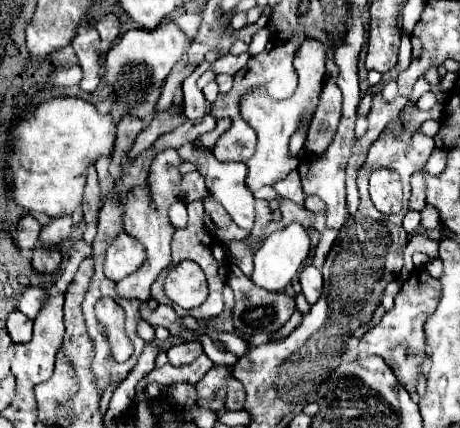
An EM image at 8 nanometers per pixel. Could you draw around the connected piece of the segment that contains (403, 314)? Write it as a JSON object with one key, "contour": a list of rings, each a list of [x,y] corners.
{"contour":[[[417,271],[413,275],[413,279],[409,279],[399,295],[395,297],[395,307],[383,315],[381,323],[375,325],[371,331],[367,331],[361,339],[359,339],[359,357],[367,357],[367,355],[379,355],[385,359],[385,363],[395,371],[395,375],[399,377],[399,381],[407,387],[409,393],[415,391],[415,383],[417,383],[417,375],[425,357],[425,331],[423,325],[427,321],[427,317],[437,309],[439,297],[441,297],[441,287],[439,281],[429,277],[425,271]]]}

